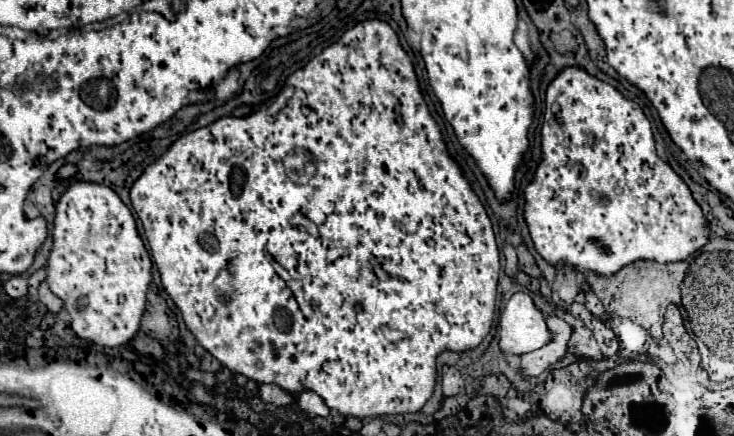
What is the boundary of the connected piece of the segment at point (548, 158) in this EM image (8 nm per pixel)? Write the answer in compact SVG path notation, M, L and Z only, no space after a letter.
M567 66L567 68L563 68L555 76L555 80L547 86L547 92L545 92L545 122L543 122L543 128L541 128L541 162L537 166L537 172L535 172L533 180L525 188L523 218L527 222L527 228L529 228L531 240L535 244L535 250L543 256L545 262L549 262L551 266L567 264L573 270L593 272L593 274L603 276L603 278L611 278L615 272L619 272L623 266L627 266L627 264L631 264L635 260L655 260L655 262L661 262L661 264L691 260L695 256L695 252L699 252L709 242L709 238L711 238L709 220L705 218L701 206L695 202L691 188L685 184L685 180L665 160L661 160L657 156L651 122L647 120L647 116L641 110L641 106L631 102L631 100L627 100L611 84L591 76L581 66Z

